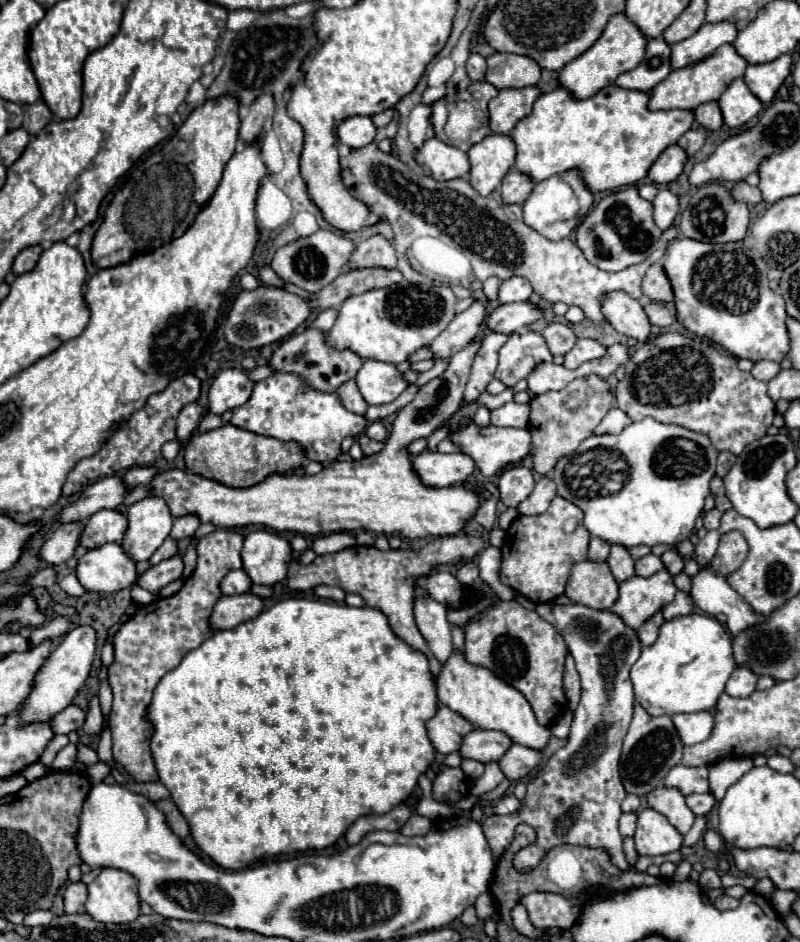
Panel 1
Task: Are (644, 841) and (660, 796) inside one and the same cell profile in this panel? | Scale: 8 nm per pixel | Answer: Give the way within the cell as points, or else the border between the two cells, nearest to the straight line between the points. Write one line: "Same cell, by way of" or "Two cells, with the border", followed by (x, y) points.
Two cells, with the border (646, 805), (664, 814), (669, 819), (669, 822), (685, 835)

